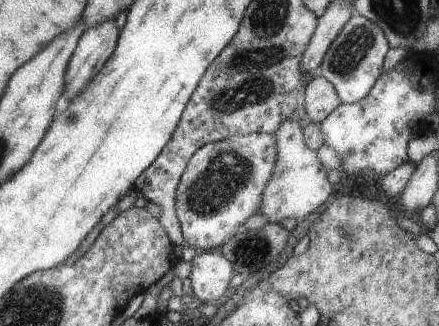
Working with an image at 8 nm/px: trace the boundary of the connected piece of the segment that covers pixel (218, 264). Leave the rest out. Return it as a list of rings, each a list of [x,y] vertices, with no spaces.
[[[220,250],[200,252],[192,259],[189,277],[195,303],[220,302],[228,295],[228,283],[236,270],[218,252]]]

